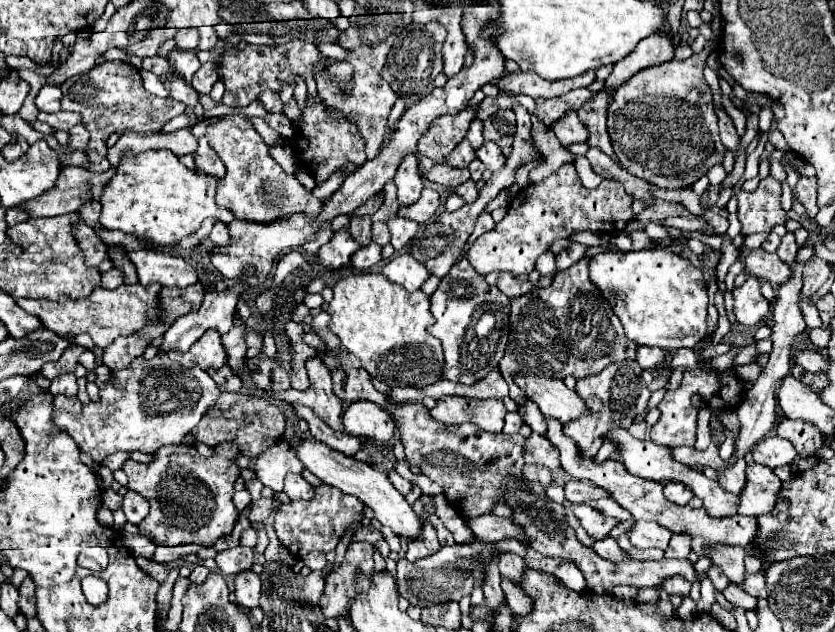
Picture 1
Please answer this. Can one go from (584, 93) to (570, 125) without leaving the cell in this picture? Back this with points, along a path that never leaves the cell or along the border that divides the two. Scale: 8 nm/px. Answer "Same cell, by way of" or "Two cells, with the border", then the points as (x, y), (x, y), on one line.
Two cells, with the border (550, 129), (554, 124), (556, 124), (556, 122), (562, 120), (562, 118), (564, 118), (564, 116), (566, 116), (568, 112), (577, 112)

